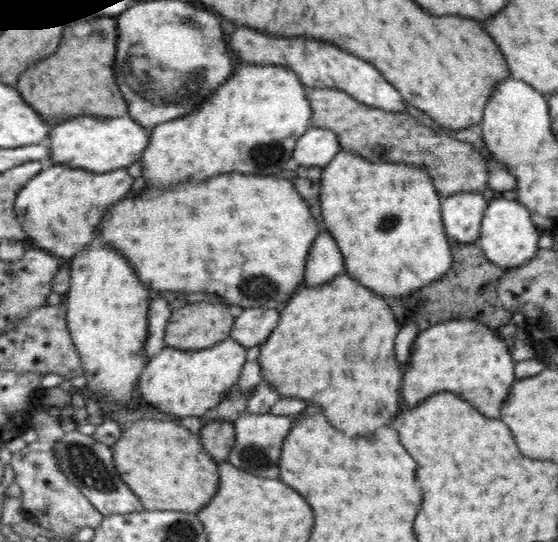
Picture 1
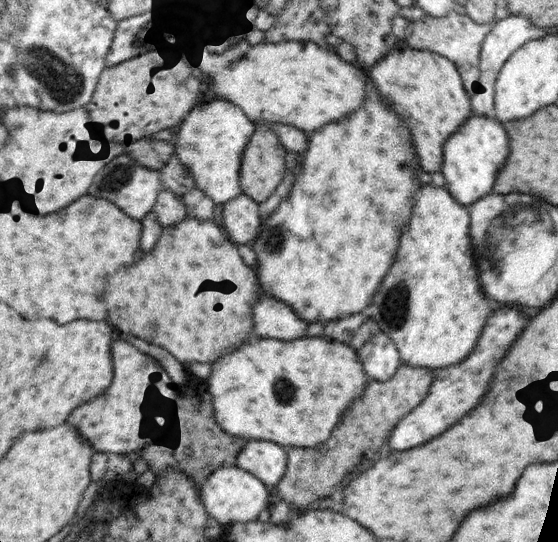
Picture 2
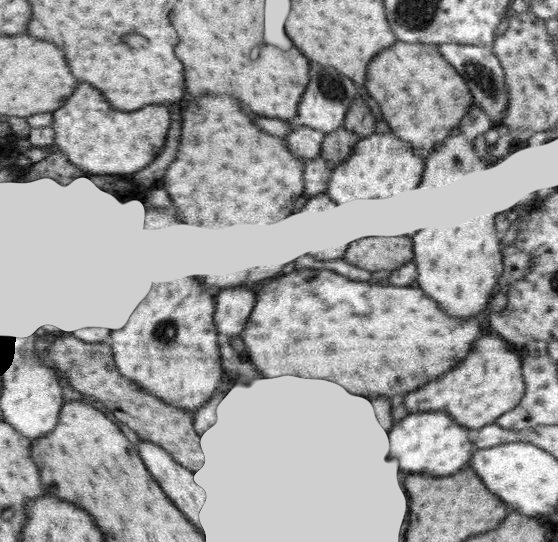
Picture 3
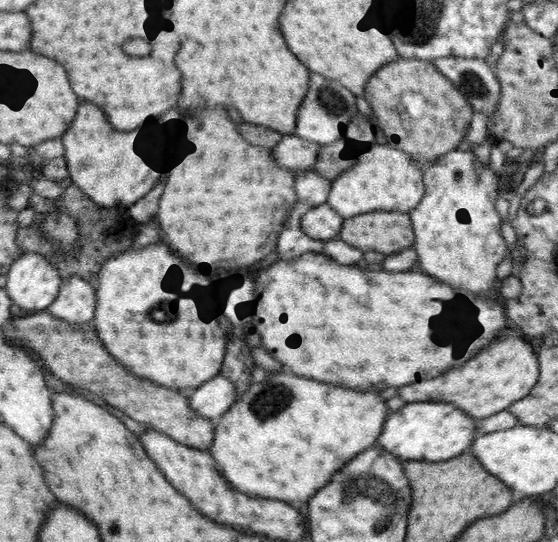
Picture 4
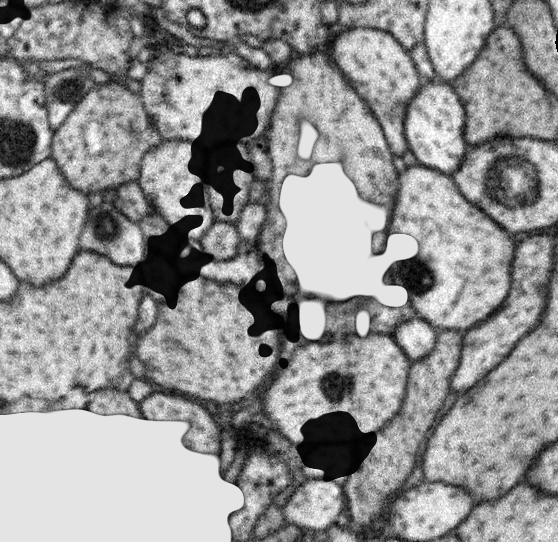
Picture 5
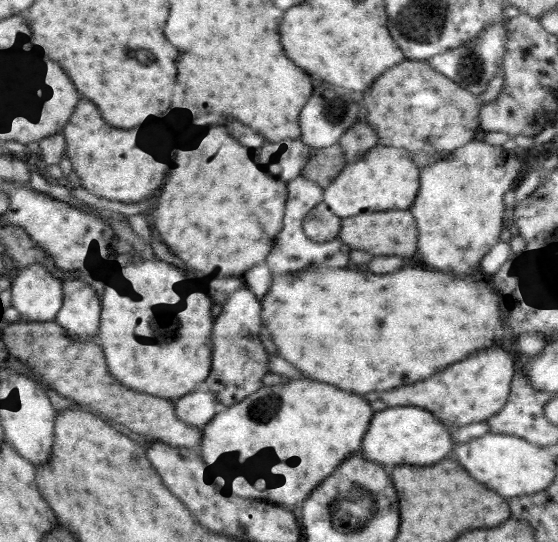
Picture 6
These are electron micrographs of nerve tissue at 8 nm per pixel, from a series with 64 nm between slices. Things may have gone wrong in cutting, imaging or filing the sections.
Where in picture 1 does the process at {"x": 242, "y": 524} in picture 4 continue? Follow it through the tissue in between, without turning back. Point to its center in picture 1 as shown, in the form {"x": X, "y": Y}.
{"x": 316, "y": 64}

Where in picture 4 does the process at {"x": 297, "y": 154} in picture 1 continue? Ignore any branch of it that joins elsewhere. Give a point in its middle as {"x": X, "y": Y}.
{"x": 212, "y": 400}

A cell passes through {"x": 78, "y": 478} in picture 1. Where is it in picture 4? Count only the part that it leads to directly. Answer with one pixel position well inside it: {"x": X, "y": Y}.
{"x": 475, "y": 77}

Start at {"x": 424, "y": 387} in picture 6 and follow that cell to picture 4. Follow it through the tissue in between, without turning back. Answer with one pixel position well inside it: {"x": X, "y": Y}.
{"x": 505, "y": 373}

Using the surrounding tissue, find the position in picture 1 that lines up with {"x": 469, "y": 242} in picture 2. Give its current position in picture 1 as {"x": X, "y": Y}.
{"x": 185, "y": 111}

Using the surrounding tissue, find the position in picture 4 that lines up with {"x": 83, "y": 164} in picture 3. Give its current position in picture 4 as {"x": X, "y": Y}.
{"x": 94, "y": 196}

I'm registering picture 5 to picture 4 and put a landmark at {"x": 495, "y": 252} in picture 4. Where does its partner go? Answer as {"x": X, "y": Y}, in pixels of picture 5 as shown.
{"x": 245, "y": 64}

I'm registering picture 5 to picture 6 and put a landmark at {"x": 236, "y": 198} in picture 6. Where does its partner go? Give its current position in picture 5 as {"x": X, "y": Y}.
{"x": 204, "y": 332}

